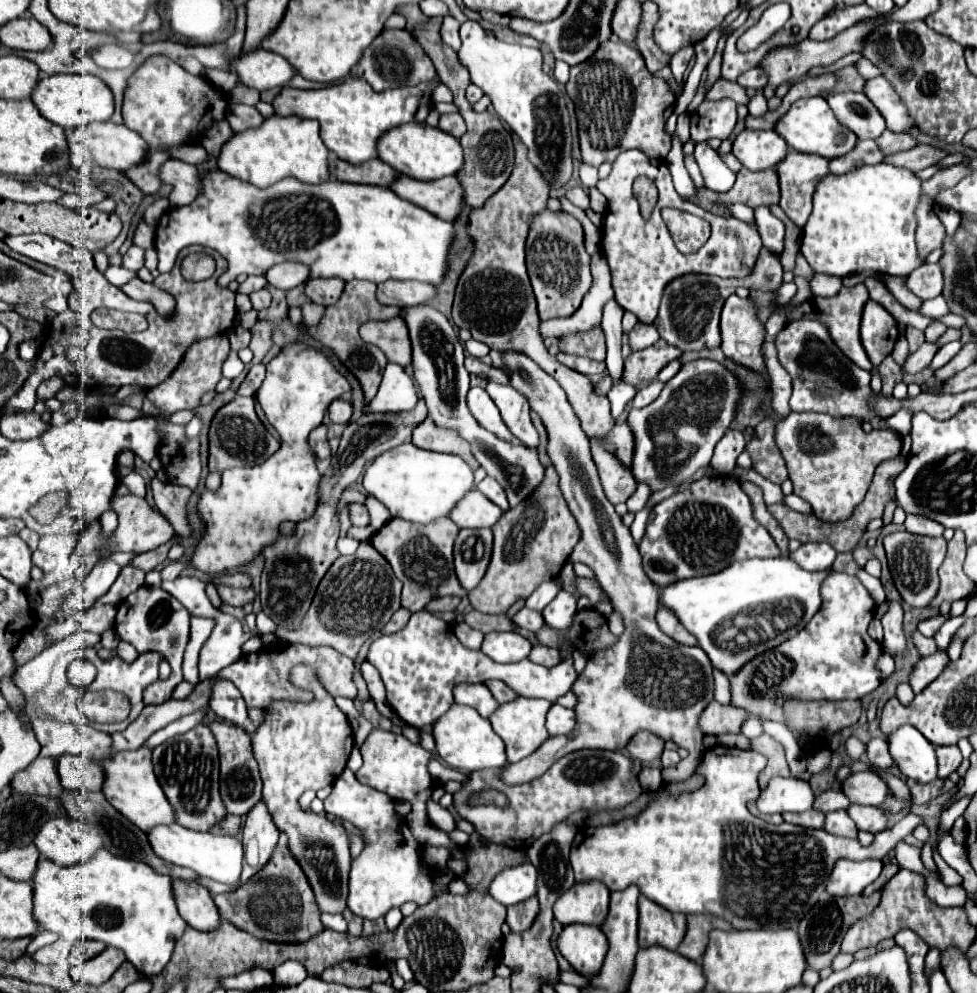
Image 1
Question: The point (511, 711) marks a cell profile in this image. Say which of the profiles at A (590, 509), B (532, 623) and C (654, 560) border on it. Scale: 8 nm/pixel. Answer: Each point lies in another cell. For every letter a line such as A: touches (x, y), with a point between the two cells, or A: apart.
A: touches (531, 753)
B: apart
C: apart

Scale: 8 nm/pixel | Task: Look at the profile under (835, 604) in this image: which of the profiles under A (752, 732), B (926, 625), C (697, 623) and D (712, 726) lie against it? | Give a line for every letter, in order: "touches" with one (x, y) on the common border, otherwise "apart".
A: touches (756, 715)
B: apart
C: touches (812, 616)
D: touches (740, 707)

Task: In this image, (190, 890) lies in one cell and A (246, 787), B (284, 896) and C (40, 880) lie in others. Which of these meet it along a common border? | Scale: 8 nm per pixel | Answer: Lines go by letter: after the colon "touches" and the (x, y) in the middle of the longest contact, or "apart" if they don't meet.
A: apart
B: touches (216, 907)
C: touches (176, 904)

